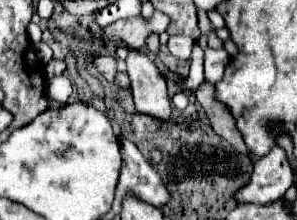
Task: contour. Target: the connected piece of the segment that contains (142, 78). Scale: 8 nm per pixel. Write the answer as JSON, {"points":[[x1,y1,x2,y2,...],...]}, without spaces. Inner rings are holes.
{"points":[[129,51,127,73,131,79,131,91,137,111,159,121,169,121,173,109,167,97,165,77,157,69,157,65,147,55]]}

